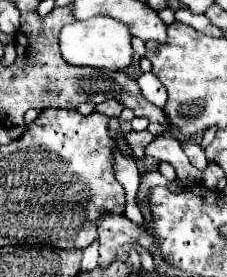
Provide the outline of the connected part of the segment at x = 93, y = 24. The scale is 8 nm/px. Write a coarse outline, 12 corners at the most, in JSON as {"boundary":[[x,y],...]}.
{"boundary":[[109,16],[71,22],[59,34],[67,64],[123,70],[131,32]]}

